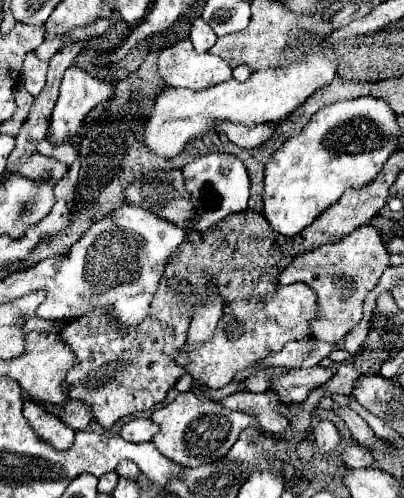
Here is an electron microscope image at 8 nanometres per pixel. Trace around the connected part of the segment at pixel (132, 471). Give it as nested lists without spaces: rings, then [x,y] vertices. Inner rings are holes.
[[[125,460],[123,464],[119,464],[119,468],[115,472],[119,476],[123,476],[123,478],[131,478],[131,480],[137,480],[139,478],[139,468],[131,460]]]

